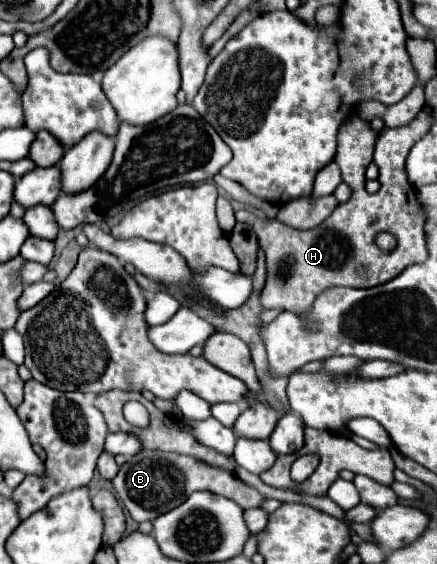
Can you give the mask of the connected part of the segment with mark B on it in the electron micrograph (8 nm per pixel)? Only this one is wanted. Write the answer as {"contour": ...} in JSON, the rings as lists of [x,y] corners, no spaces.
{"contour":[[[140,450],[134,454],[124,466],[118,470],[116,478],[112,480],[116,496],[122,500],[124,508],[136,522],[154,520],[156,516],[170,512],[172,508],[180,506],[192,492],[208,490],[214,494],[222,494],[234,500],[238,506],[256,508],[264,500],[260,492],[246,486],[238,476],[226,474],[226,470],[214,470],[212,466],[202,466],[202,462],[194,462],[194,458],[186,458],[174,452],[162,450]]]}

